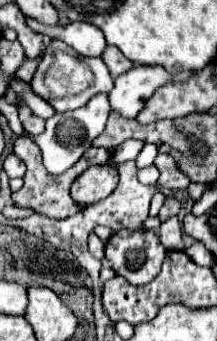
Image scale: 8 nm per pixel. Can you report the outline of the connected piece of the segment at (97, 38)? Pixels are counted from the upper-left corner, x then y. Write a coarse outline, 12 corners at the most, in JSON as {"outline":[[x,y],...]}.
{"outline":[[29,17],[33,31],[65,41],[81,57],[99,57],[107,45],[91,23],[67,29],[41,25]]}

